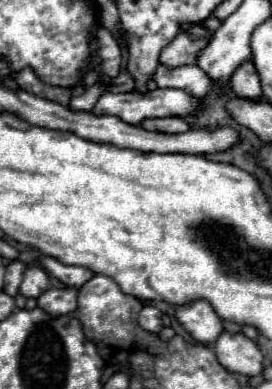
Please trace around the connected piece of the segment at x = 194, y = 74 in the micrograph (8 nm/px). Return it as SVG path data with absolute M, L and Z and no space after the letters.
M159 65L153 73L153 81L157 83L157 87L165 89L165 87L175 87L175 89L183 89L187 91L189 95L195 95L195 97L205 97L211 87L213 87L213 81L201 71L201 69L195 69L195 67L179 67L179 69L167 69L163 65Z

